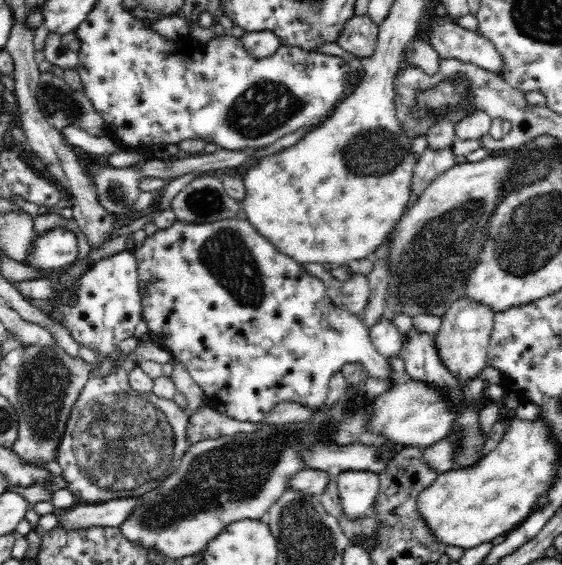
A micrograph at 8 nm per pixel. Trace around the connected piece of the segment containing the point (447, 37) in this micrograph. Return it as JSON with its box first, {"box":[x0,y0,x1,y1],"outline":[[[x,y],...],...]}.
{"box":[429,17,504,76],"outline":[[[435,17],[432,32],[429,33],[430,43],[438,52],[440,59],[460,60],[471,63],[502,76],[504,58],[492,41],[486,39],[478,31],[468,30],[444,22],[444,17]]]}

